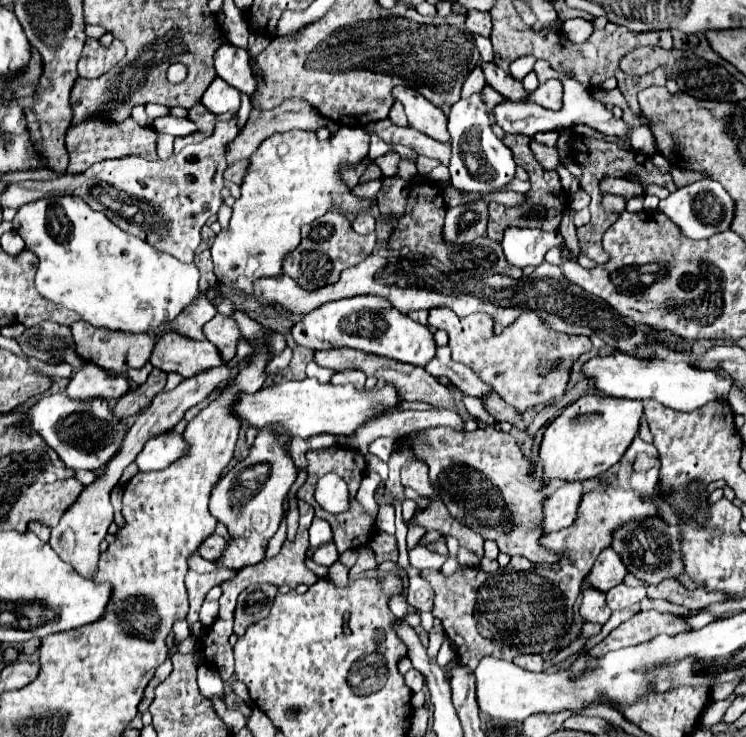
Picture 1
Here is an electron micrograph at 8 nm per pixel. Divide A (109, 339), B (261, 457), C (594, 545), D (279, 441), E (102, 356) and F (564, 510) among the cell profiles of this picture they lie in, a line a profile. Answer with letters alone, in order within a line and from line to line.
A E
B D
C
F

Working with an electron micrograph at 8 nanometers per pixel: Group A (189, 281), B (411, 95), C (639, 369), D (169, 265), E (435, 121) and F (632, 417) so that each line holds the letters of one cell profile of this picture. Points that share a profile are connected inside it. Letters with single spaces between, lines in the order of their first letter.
A D
B E
C
F

